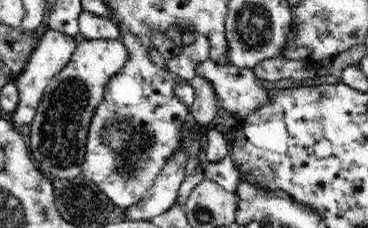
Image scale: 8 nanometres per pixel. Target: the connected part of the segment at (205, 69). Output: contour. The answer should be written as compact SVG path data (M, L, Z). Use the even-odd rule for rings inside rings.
M207 59L197 65L196 75L213 84L219 107L232 112L235 120L244 120L252 108L260 109L271 92L250 68L220 66Z

